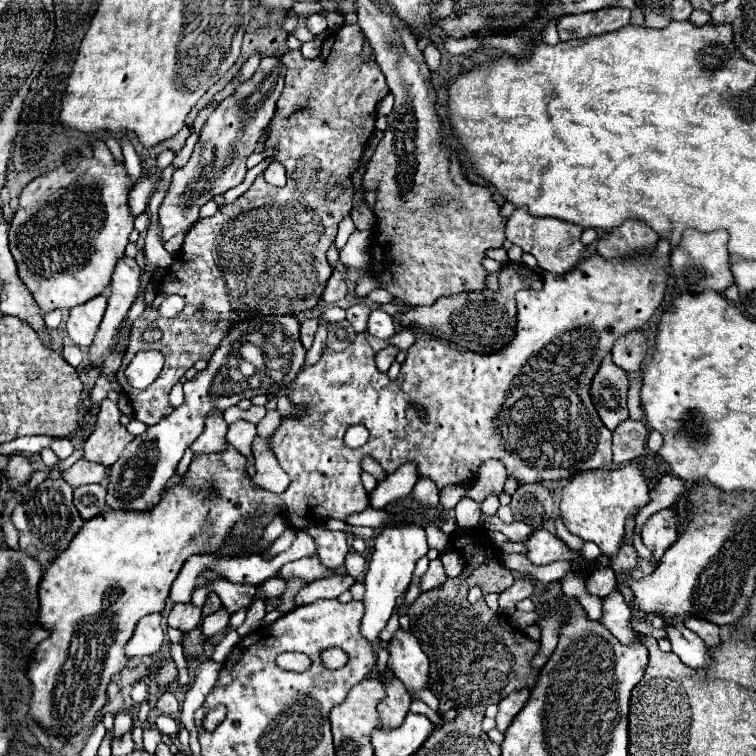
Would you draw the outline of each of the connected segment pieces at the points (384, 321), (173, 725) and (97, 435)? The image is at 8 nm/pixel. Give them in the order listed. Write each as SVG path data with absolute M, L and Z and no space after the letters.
M374 309L368 319L368 333L378 339L390 339L396 333L392 317L382 309Z
M160 715L160 717L156 719L156 729L162 731L162 733L166 733L166 735L170 735L170 737L176 737L176 733L178 733L178 723L176 723L172 717L168 717L168 715Z
M104 399L96 427L90 439L84 443L84 457L92 463L110 467L112 463L116 463L116 459L130 441L132 435L126 431L126 427L120 425L120 411L116 403Z

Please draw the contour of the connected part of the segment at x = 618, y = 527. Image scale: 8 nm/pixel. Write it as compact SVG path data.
M636 461L622 465L618 469L590 469L574 475L562 487L560 513L564 525L572 535L578 535L584 541L592 541L600 547L604 555L614 555L624 537L624 523L628 513L644 507L650 499L648 481Z

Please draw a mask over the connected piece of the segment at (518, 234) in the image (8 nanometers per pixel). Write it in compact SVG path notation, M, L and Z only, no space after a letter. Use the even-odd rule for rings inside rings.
M526 207L516 209L508 223L506 223L506 239L518 247L522 247L522 251L532 253L538 259L540 269L550 271L554 275L564 275L568 273L572 267L576 267L576 263L580 261L580 251L584 249L580 235L582 235L582 227L562 221L562 219L554 219L554 217L532 217L526 213Z

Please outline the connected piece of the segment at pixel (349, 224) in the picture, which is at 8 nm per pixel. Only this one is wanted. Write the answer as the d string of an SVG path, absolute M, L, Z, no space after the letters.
M346 215L346 217L340 221L340 225L338 225L338 235L336 235L336 241L334 241L336 247L342 249L342 247L346 245L346 241L348 241L348 237L350 237L354 231L356 231L354 221L352 221L350 215Z

